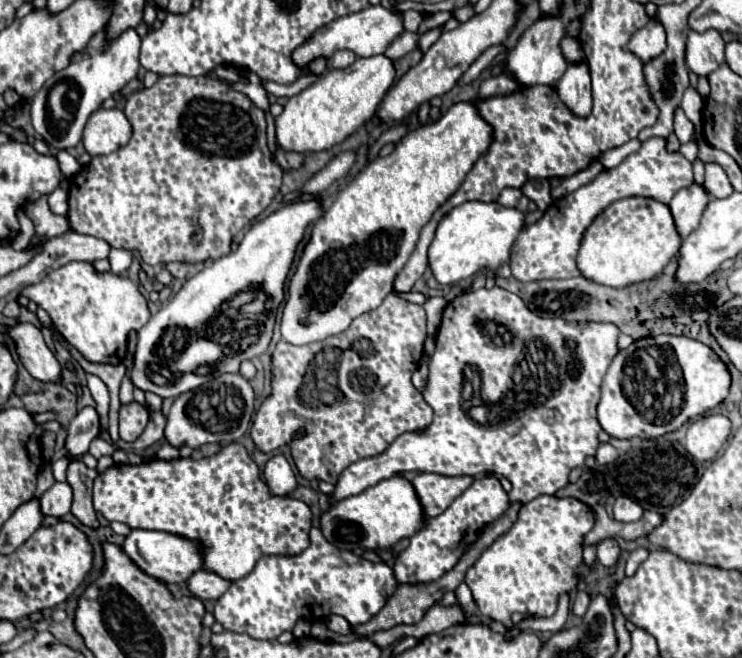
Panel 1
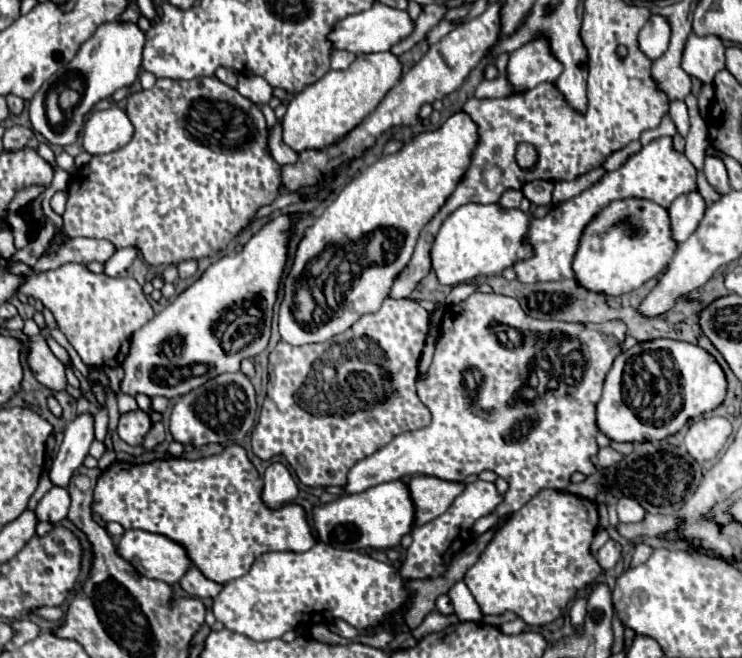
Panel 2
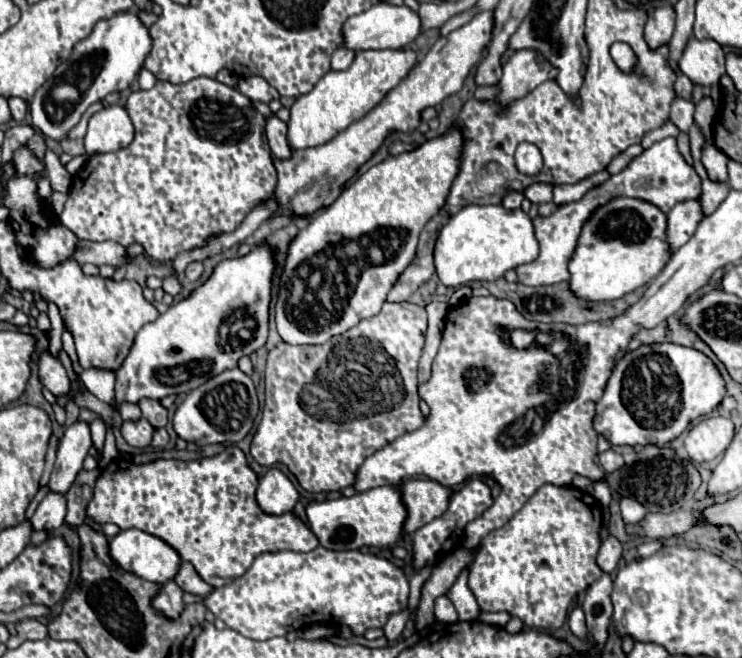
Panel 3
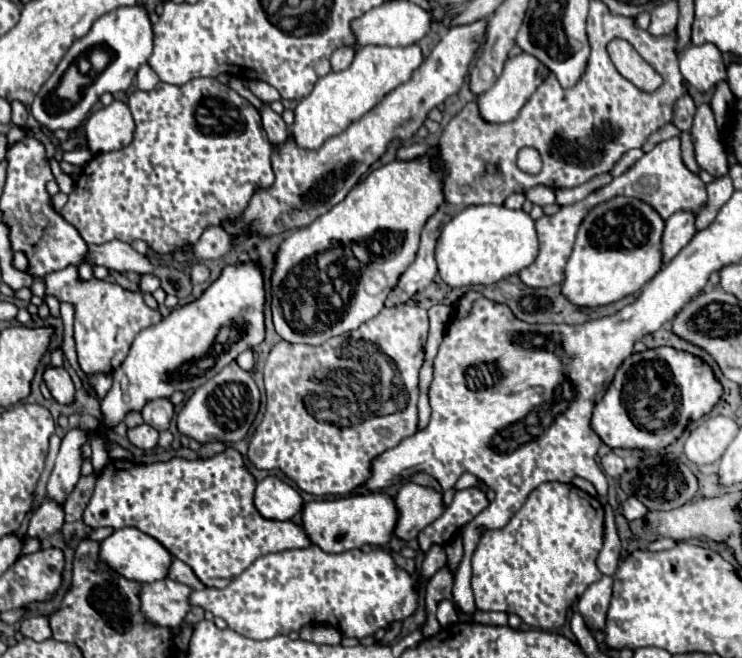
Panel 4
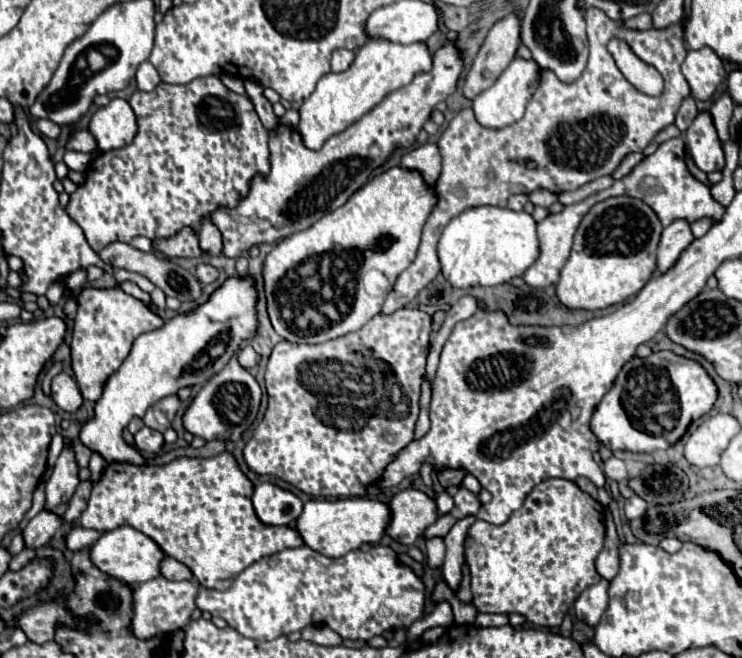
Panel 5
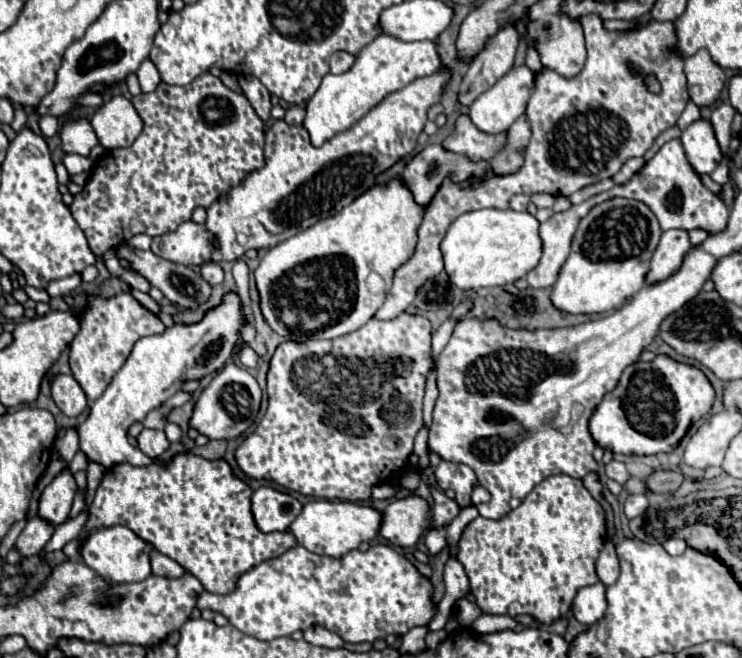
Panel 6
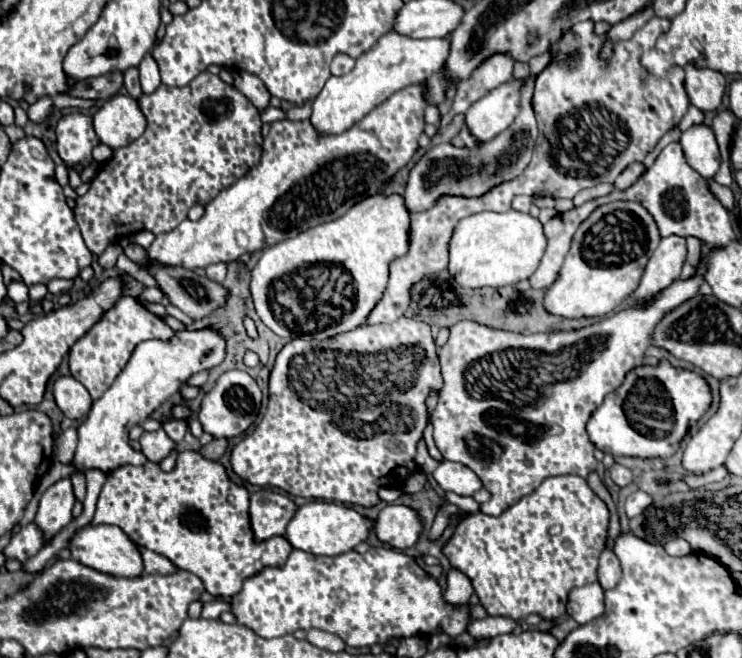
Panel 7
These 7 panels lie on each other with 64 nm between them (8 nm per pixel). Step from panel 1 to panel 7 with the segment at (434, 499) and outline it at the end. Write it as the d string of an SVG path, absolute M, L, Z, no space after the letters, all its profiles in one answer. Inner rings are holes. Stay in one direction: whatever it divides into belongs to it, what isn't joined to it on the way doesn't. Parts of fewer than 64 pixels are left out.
M388 504L380 510L374 530L382 542L392 548L406 550L416 544L422 532L422 522L414 508L404 504Z

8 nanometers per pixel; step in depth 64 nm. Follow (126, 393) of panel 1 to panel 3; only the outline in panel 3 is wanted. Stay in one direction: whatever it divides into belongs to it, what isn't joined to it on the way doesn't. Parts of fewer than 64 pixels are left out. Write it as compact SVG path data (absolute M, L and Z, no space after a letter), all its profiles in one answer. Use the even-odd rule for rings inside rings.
M124 402L124 404L118 408L118 412L120 412L122 420L136 420L136 418L142 416L140 408L138 408L136 404L128 404L128 402Z

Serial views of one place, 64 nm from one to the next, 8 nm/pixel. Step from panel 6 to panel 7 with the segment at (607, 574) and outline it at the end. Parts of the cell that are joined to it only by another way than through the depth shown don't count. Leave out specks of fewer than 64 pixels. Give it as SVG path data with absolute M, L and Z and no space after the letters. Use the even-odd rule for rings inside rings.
M606 548L602 554L600 554L600 562L598 562L598 582L604 590L610 590L618 584L620 580L620 562L616 558L616 554Z

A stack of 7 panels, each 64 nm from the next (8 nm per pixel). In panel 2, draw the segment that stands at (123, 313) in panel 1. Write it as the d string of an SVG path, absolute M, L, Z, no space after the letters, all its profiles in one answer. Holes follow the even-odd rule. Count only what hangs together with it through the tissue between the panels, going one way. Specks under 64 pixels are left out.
M12 264L10 272L26 276L20 292L40 300L54 314L60 330L86 366L120 366L128 356L134 330L142 328L154 316L142 286L130 276L110 278L106 274L94 274L84 264L64 264L42 274L34 274L26 264Z

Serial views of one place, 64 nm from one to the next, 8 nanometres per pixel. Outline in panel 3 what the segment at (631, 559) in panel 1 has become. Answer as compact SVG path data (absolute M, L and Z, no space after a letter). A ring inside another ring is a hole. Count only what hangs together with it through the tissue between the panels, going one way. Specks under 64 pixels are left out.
M652 540L652 542L642 542L640 546L638 546L638 556L640 558L648 558L648 556L652 556L654 552L658 552L662 548L662 544L658 542L658 540Z

